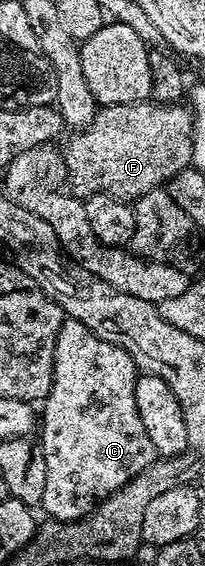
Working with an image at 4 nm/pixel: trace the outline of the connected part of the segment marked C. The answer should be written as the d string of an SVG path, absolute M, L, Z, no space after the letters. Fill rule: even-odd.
M66 319L63 323L60 324L60 330L58 331L58 339L56 340L56 346L54 347L54 367L53 367L53 385L50 387L49 395L42 402L43 408L46 407L48 410L45 411L44 417L42 413L42 420L38 425L38 438L40 437L40 441L38 440L38 452L40 452L44 456L44 462L46 463L46 491L44 492L44 500L42 502L42 509L45 509L47 516L52 518L55 521L76 521L80 517L84 517L86 514L92 512L93 509L96 508L97 505L100 504L101 501L105 501L105 499L114 491L118 491L123 485L125 485L130 478L134 475L138 475L141 473L145 467L152 464L153 461L157 460L158 454L156 452L156 448L150 443L150 435L146 435L146 427L142 427L142 419L138 415L138 407L134 403L134 387L136 386L136 378L138 376L138 370L136 364L134 363L134 359L130 359L130 355L126 351L122 351L122 347L114 347L110 343L106 343L102 339L98 339L98 335L94 335L90 332L88 328L82 323L78 323L77 321ZM56 401L68 401L64 405L64 413L60 409L52 409L56 405Z

